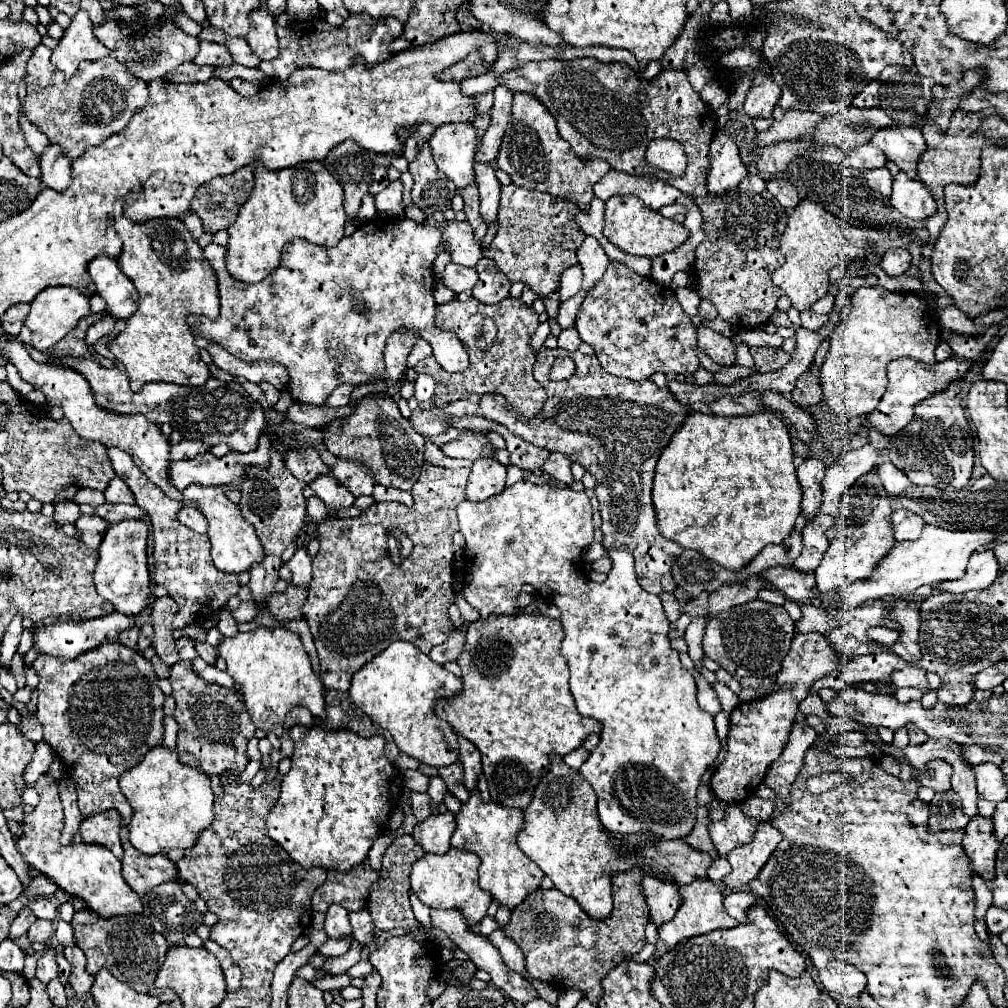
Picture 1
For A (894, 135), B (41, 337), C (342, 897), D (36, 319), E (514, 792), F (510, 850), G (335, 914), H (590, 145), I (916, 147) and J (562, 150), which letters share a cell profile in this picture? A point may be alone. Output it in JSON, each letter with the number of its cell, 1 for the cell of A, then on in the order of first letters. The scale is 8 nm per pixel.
{"A":1,"B":2,"C":3,"D":2,"E":4,"F":5,"G":6,"H":7,"I":1,"J":8}

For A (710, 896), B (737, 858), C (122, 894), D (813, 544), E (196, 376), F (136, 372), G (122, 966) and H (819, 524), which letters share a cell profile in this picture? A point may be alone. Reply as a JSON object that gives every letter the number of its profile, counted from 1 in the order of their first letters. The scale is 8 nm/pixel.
{"A":1,"B":2,"C":3,"D":4,"E":5,"F":5,"G":6,"H":4}

